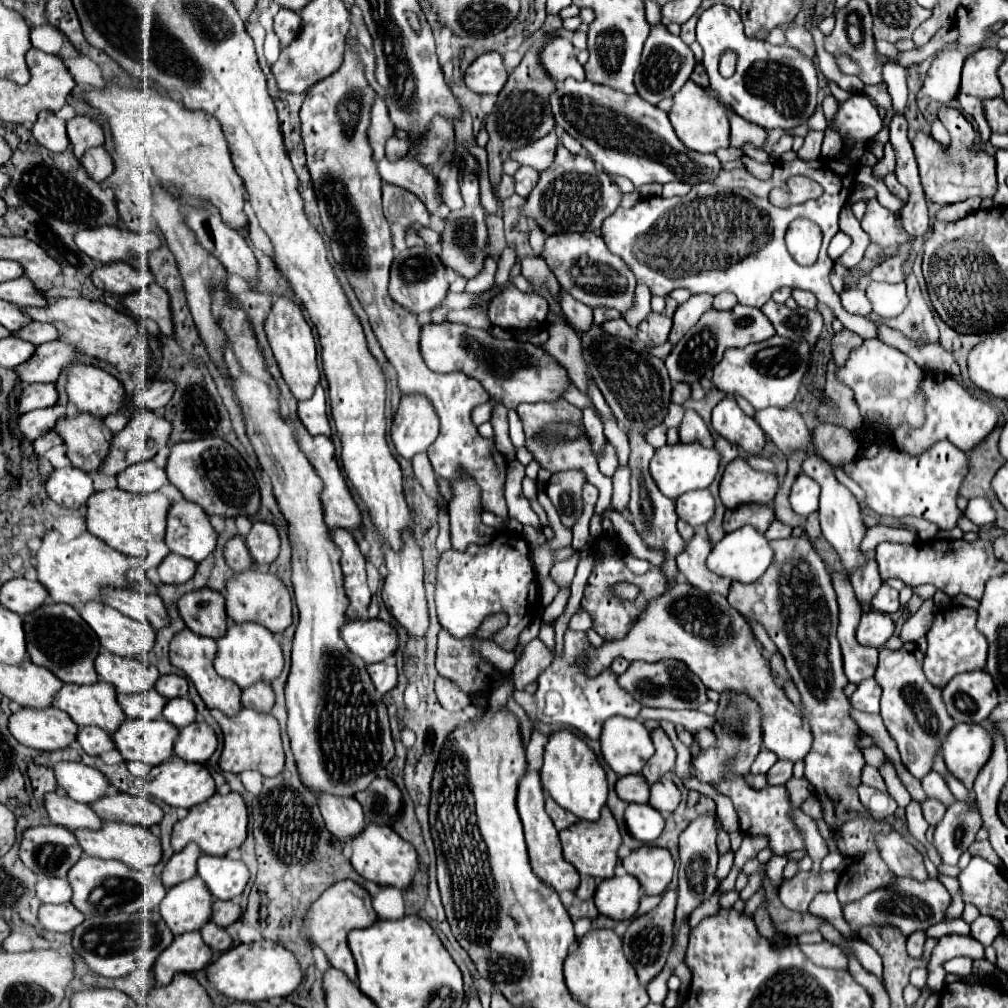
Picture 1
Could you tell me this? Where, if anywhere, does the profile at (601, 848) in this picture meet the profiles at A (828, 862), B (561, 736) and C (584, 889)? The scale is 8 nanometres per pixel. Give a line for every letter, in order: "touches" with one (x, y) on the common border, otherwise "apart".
A: apart
B: touches (590, 820)
C: touches (591, 876)

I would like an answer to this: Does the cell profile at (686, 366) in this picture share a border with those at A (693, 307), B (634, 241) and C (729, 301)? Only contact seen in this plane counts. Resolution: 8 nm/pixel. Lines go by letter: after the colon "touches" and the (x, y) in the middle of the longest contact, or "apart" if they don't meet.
A: touches (692, 326)
B: touches (749, 305)
C: touches (724, 310)

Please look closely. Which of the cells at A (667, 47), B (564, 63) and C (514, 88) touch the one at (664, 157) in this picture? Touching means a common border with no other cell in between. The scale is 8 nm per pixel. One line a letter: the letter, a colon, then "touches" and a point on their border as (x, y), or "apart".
A: touches (645, 99)
B: touches (573, 78)
C: touches (550, 104)

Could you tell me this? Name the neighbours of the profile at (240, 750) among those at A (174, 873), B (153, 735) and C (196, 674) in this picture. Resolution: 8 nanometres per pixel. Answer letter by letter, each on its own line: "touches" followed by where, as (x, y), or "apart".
A: apart
B: apart
C: touches (225, 713)

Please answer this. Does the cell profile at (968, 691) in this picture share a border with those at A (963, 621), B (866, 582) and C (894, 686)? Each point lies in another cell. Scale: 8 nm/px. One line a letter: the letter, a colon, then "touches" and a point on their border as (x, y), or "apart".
A: touches (961, 673)
B: apart
C: touches (946, 708)

